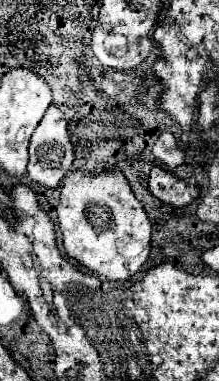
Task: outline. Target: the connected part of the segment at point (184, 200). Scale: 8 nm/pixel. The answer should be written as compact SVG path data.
M155 166L149 176L149 190L153 196L157 196L161 202L167 202L171 206L187 206L199 196L199 186L187 184L185 180L179 180L171 172Z

